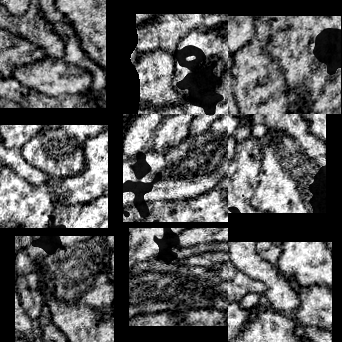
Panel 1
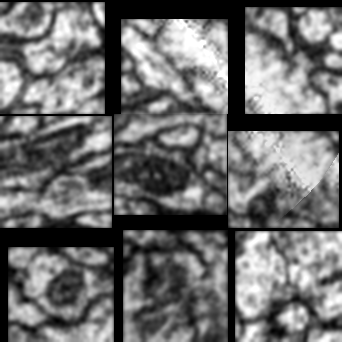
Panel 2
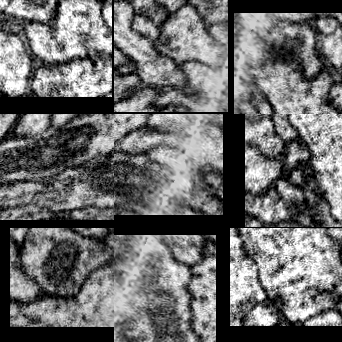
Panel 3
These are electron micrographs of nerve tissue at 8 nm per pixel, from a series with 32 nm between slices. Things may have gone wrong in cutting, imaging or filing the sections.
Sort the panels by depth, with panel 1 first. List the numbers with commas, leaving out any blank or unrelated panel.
1, 3, 2

